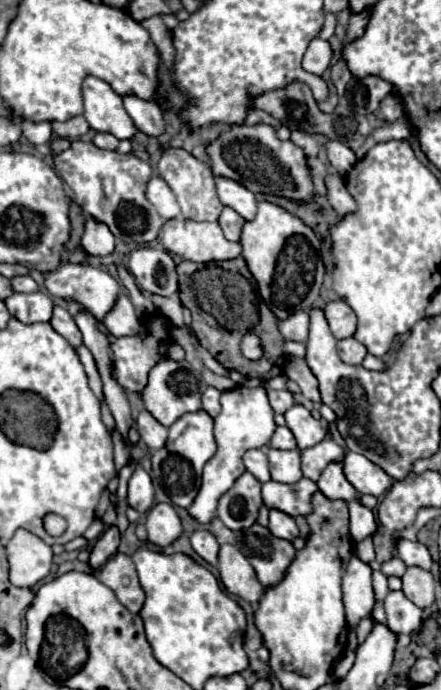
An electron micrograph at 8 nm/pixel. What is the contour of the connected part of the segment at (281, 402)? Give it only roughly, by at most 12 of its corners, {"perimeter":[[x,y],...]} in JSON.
{"perimeter":[[267,390],[269,404],[283,414],[295,404],[289,390]]}

